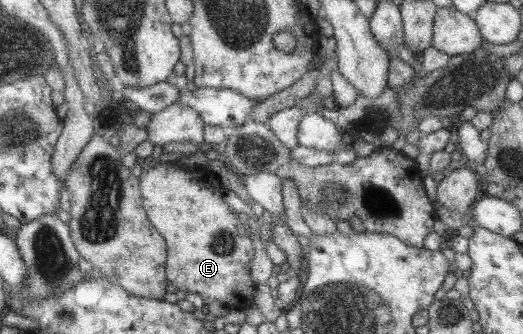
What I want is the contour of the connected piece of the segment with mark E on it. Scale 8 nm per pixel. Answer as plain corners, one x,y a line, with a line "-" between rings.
171,162
153,163
138,177
141,207
147,213
151,225
165,239
167,249
165,277
168,283
174,285
176,289
199,295
205,301
205,305
211,301
219,301
227,308
245,310
253,307
253,291
257,285
252,282
249,275
253,246
237,214
223,203
226,189
215,177
213,173
207,171
201,173
185,171

